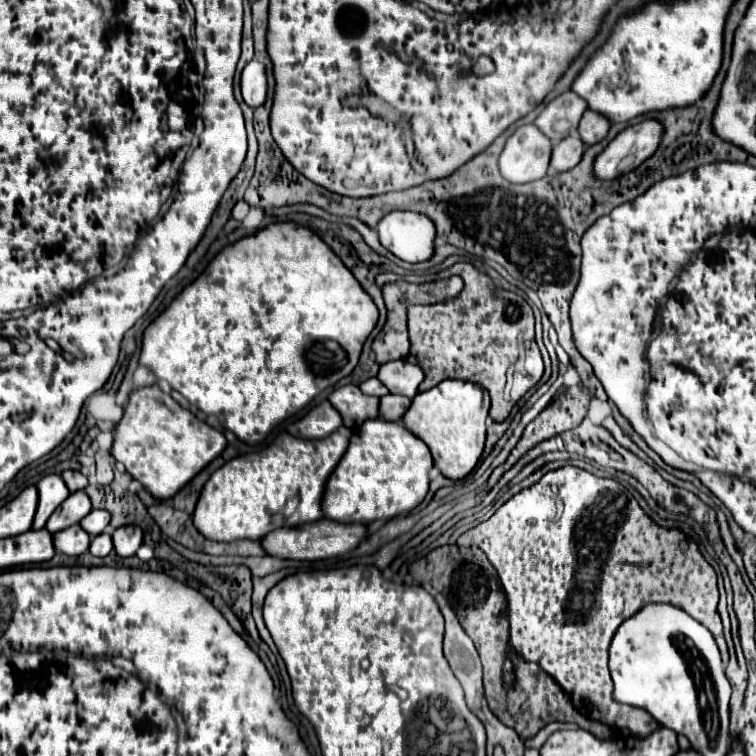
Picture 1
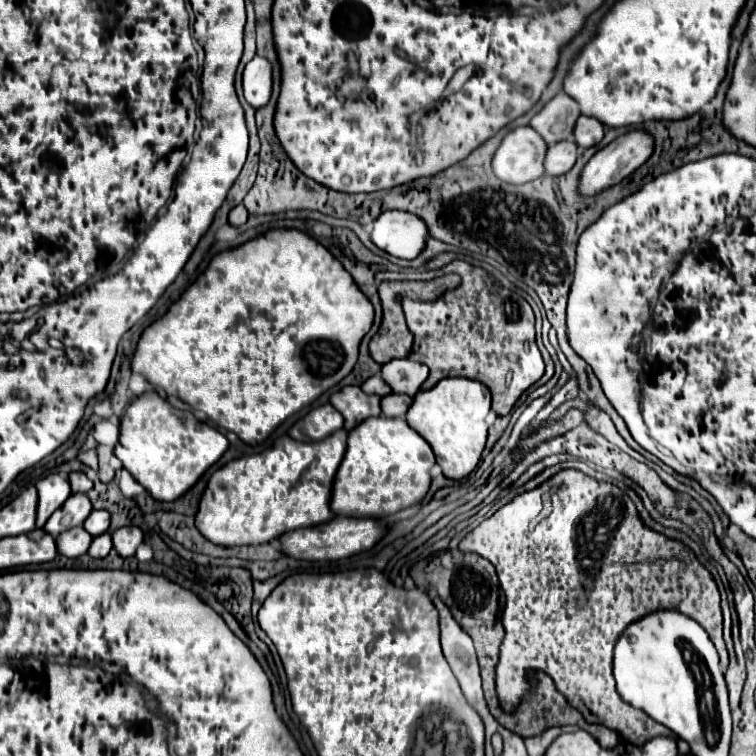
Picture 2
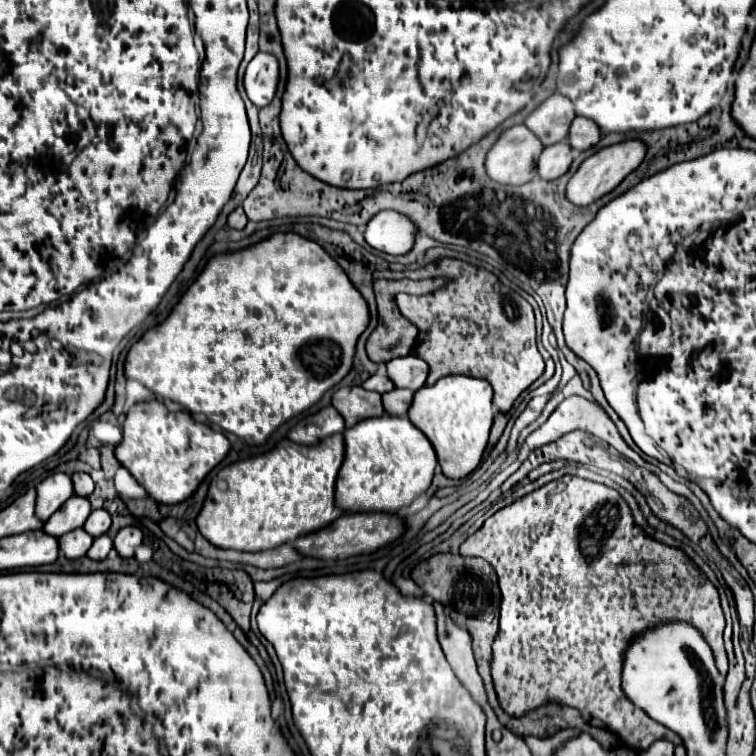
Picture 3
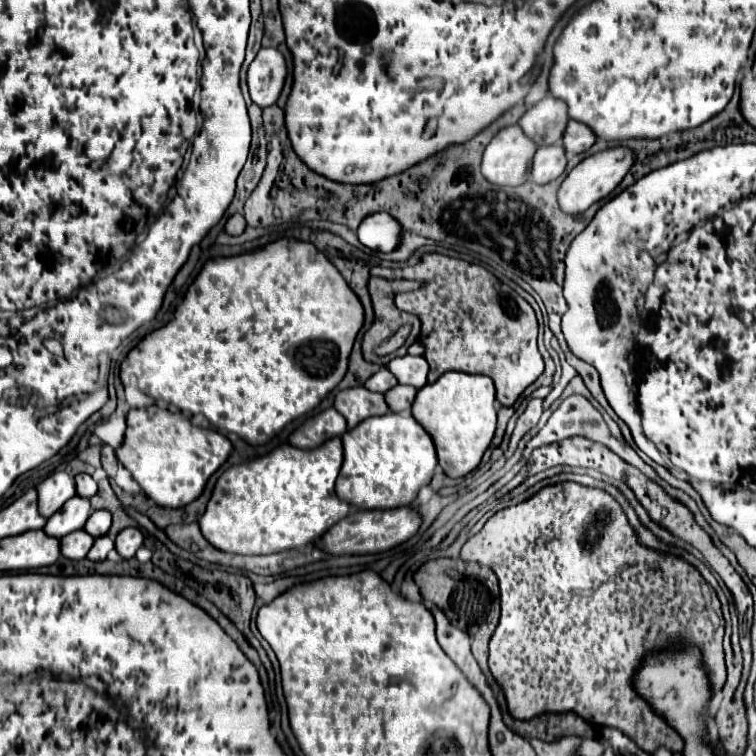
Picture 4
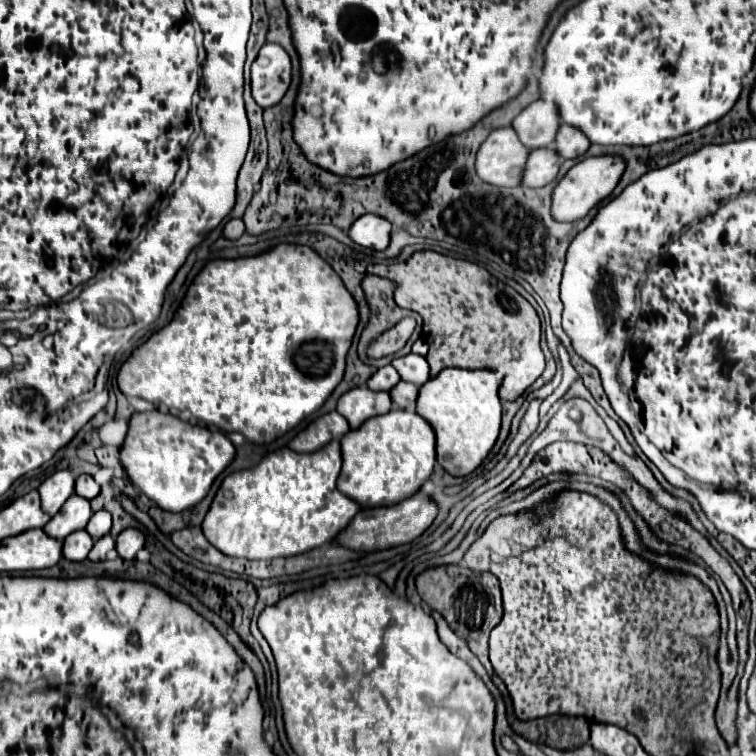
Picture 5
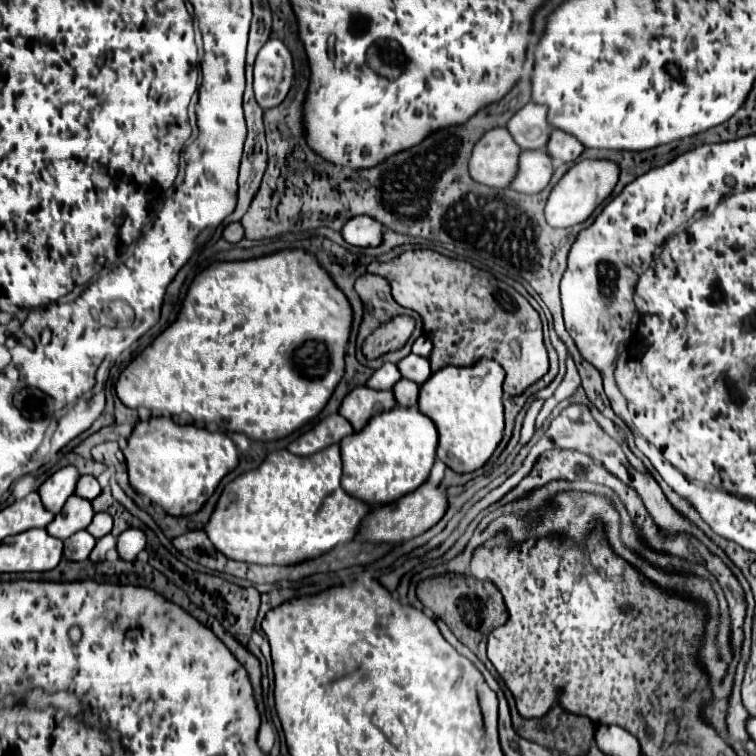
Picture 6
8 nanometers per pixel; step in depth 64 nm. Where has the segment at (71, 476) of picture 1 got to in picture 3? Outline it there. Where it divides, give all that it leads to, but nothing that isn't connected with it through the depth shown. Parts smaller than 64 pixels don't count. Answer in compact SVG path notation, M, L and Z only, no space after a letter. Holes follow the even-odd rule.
M72 474L72 482L74 482L74 492L78 496L90 496L94 492L94 482L88 474Z

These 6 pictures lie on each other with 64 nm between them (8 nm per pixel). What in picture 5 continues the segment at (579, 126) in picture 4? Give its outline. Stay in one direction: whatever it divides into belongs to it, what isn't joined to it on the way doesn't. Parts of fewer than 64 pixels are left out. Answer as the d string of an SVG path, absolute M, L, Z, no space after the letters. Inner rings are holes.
M560 126L554 142L554 150L562 160L574 160L588 150L590 142L572 126Z

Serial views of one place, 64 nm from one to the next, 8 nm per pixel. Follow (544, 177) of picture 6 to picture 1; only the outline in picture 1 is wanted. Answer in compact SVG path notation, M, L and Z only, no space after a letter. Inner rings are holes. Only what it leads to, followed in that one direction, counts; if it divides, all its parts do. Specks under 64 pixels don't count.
M568 136L552 148L550 168L554 172L566 172L580 162L582 154L584 154L584 144L580 142L580 138L578 136Z

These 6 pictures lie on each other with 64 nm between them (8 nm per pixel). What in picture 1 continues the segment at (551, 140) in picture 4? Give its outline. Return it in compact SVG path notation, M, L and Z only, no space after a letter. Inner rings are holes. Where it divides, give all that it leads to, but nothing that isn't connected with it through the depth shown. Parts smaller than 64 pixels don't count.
M568 90L550 100L546 108L540 112L540 116L534 120L534 124L540 128L542 134L546 134L552 140L552 144L556 144L568 136L568 120L570 134L578 134L576 126L584 112L584 100L578 94L572 94L572 90Z

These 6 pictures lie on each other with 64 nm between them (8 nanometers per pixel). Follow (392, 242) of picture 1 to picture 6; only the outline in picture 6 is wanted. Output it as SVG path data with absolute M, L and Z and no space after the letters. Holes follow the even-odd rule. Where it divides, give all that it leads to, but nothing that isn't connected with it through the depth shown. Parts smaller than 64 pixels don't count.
M356 216L344 224L342 236L352 246L378 246L382 242L382 226L368 216Z

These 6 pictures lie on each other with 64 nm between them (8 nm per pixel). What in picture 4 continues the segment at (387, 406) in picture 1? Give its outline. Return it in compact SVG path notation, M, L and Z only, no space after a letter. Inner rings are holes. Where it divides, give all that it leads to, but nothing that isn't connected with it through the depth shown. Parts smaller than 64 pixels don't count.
M398 384L392 390L388 390L384 396L386 396L386 402L388 402L388 406L390 406L392 412L404 412L404 410L410 410L412 408L412 402L416 398L416 392L418 390L414 386Z

